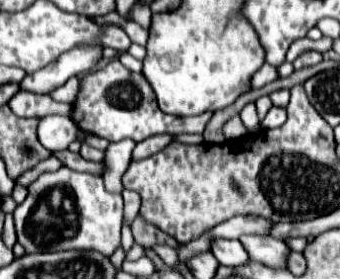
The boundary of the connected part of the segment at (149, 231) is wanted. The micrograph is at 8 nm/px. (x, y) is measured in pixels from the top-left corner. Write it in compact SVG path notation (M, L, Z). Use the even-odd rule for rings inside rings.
M135 218L135 222L131 224L131 230L133 230L133 236L135 236L135 242L145 246L145 248L151 248L151 246L157 246L157 244L167 244L171 248L179 248L177 240L163 234L157 226L149 226L147 222L143 222L143 218Z

